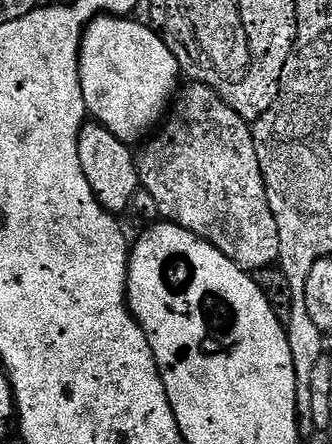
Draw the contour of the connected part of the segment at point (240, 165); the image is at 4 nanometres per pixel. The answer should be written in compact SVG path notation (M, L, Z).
M197 83L187 86L186 90L181 90L182 98L180 93L165 118L166 130L159 137L151 136L141 146L142 153L140 149L137 154L141 188L154 200L155 207L166 216L163 218L169 224L184 227L192 231L192 235L212 243L212 247L232 259L232 263L247 271L271 268L280 255L280 231L276 231L276 219L268 203L260 159L256 159L251 122L232 111L232 107L226 105L225 99L219 97L215 89Z

